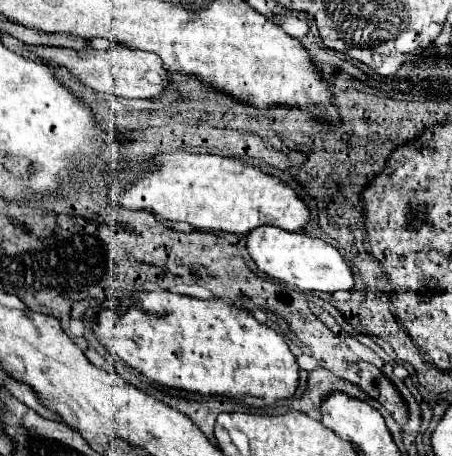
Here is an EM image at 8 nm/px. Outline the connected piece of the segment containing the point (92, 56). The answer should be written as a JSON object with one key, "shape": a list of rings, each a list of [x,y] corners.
{"shape":[[[113,45],[109,51],[97,51],[89,47],[81,51],[65,47],[37,47],[37,55],[67,67],[75,77],[79,77],[81,83],[89,85],[99,93],[111,93],[127,99],[155,99],[163,95],[169,85],[167,71],[157,55],[139,49],[129,49],[127,45]]]}

